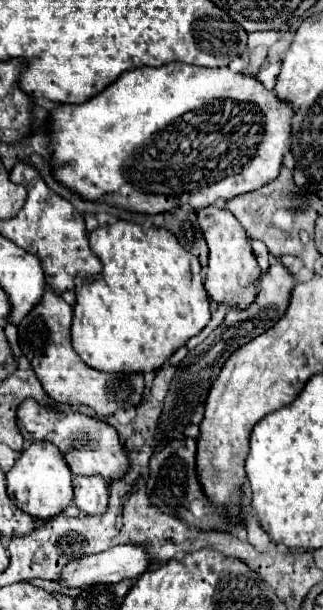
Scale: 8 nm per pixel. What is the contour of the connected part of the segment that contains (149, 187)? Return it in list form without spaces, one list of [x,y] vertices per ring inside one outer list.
[[[171,62],[171,64],[163,64],[159,68],[149,68],[149,66],[143,66],[143,68],[135,68],[135,70],[129,70],[129,72],[123,72],[123,76],[119,76],[119,80],[115,80],[115,84],[111,84],[109,88],[105,88],[99,96],[93,96],[91,100],[83,102],[83,104],[75,104],[75,106],[61,106],[59,110],[55,110],[51,114],[53,118],[53,134],[55,138],[51,140],[51,158],[53,158],[53,172],[55,172],[55,178],[65,184],[67,188],[71,188],[73,192],[77,192],[81,198],[85,200],[99,200],[99,202],[107,202],[111,206],[121,206],[125,210],[131,210],[131,212],[143,212],[143,214],[159,214],[159,212],[167,212],[171,208],[177,208],[181,204],[191,204],[195,210],[199,208],[205,208],[205,206],[211,206],[215,204],[217,200],[231,200],[239,194],[247,194],[247,192],[253,192],[265,184],[269,184],[271,180],[275,180],[279,176],[279,170],[281,170],[281,164],[283,164],[283,156],[291,150],[291,120],[295,116],[295,110],[293,106],[287,102],[287,100],[279,100],[275,90],[269,90],[265,88],[255,76],[247,76],[247,74],[241,74],[241,72],[231,72],[227,66],[223,68],[205,68],[205,66],[193,66],[193,64],[183,64],[183,62]]]

